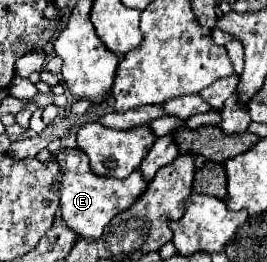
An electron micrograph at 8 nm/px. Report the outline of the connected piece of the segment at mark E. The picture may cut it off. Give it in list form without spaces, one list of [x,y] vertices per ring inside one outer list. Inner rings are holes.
[[[79,148],[59,150],[55,160],[63,168],[61,214],[63,214],[65,224],[71,230],[75,230],[81,238],[101,238],[103,228],[111,222],[111,218],[125,212],[127,208],[131,208],[131,204],[139,198],[139,192],[143,192],[143,188],[147,188],[147,182],[143,180],[141,172],[133,172],[131,176],[127,176],[123,180],[95,176],[89,168],[87,154],[81,152]]]

